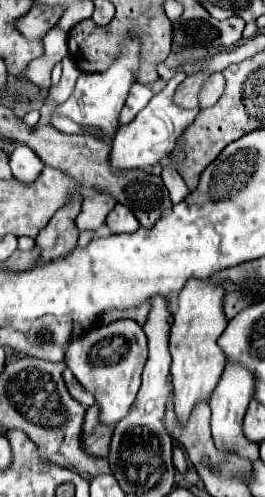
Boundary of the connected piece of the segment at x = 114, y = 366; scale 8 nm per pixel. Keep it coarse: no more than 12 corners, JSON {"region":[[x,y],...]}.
{"region":[[131,319],[71,341],[67,367],[115,425],[135,401],[147,337]]}

